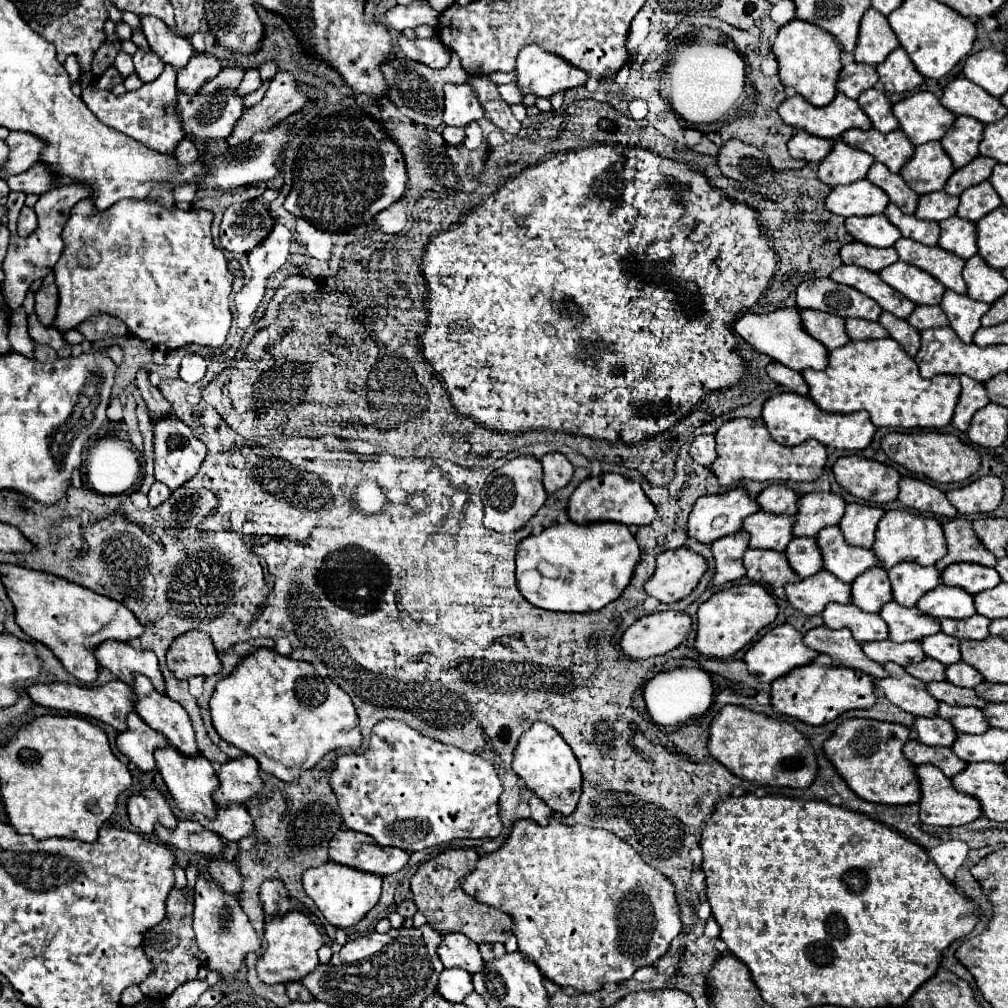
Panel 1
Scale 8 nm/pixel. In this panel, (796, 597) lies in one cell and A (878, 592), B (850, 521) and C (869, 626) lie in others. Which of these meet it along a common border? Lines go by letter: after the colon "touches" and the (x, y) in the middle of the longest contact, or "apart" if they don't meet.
A: touches (851, 592)
B: apart
C: touches (834, 602)

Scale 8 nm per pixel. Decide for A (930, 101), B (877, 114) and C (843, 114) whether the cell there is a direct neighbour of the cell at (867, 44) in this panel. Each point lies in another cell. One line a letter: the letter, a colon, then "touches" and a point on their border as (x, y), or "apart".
A: apart
B: apart
C: apart

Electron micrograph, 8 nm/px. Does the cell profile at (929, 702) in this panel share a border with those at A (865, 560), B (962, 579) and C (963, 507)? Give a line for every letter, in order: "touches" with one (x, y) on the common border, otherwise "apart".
A: apart
B: apart
C: apart

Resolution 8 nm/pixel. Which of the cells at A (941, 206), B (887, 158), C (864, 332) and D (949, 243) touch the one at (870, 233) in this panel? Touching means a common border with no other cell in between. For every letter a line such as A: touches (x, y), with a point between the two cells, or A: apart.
A: apart
B: apart
C: apart
D: apart

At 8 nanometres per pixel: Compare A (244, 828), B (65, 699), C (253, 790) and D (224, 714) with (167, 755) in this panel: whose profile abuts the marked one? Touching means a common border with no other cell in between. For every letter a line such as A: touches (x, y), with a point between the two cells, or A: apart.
A: touches (207, 816)
B: apart
C: touches (216, 788)
D: apart

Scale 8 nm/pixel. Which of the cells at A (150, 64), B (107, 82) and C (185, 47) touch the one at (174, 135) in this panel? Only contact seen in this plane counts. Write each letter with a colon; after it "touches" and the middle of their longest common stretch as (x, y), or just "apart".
A: touches (156, 77)
B: touches (99, 89)
C: touches (172, 67)

